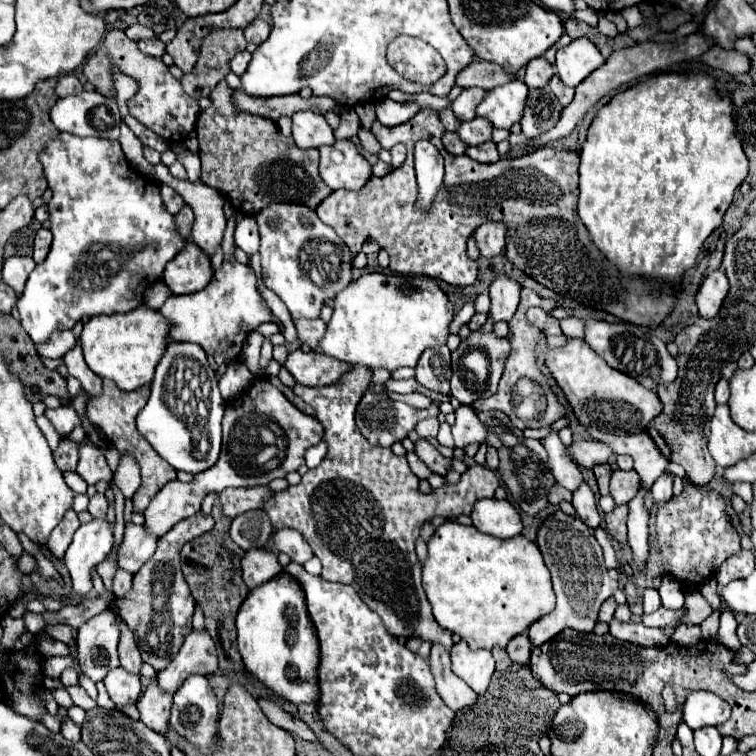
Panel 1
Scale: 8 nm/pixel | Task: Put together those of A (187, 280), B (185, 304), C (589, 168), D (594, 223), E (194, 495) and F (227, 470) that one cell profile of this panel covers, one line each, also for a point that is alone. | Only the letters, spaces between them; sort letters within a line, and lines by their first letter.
A
B
C D
E F

